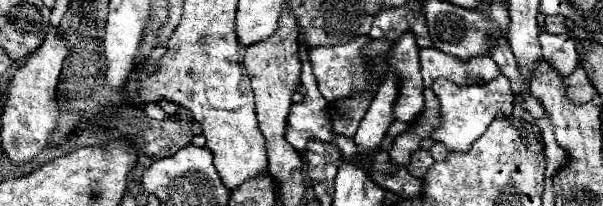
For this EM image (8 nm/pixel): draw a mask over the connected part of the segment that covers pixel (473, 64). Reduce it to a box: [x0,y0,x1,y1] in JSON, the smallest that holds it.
[419,49,501,87]

